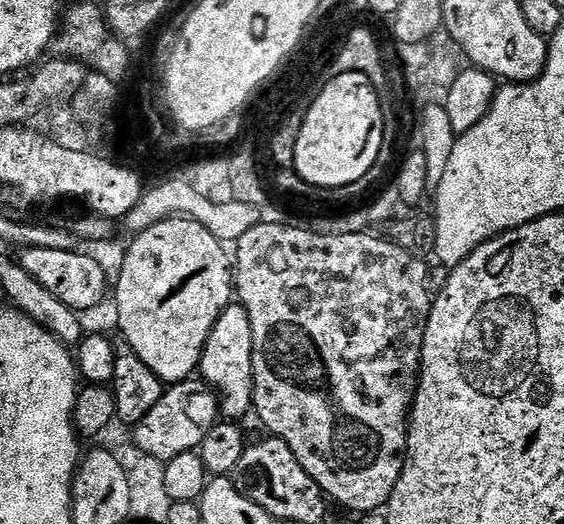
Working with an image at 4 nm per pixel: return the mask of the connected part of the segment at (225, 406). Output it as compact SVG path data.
M231 304L222 311L216 320L212 332L206 341L206 348L202 351L200 374L205 385L215 391L220 399L220 414L226 420L241 420L247 413L251 413L254 404L254 369L252 368L252 324L248 320L248 312L241 304Z

